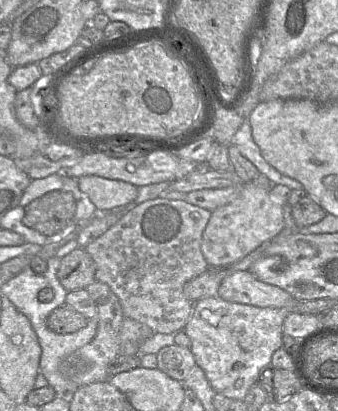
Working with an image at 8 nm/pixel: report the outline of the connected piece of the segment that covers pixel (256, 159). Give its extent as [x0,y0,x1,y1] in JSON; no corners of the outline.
[231,118,303,190]

